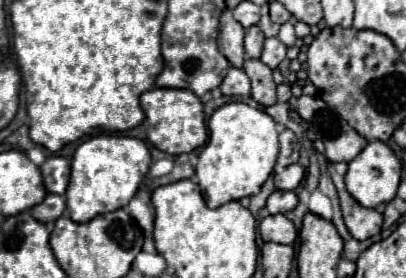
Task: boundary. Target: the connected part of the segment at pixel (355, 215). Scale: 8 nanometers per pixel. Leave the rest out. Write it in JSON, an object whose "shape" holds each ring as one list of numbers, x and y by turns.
{"shape":[[329,166,329,172,333,176,335,188,339,192,339,200,341,200,341,210,343,210,343,218,345,218,345,226,347,230,353,234,353,238,357,240,367,240,375,234,381,232,381,224,383,224,383,214,373,210,373,208,365,208,361,206,345,188,343,184,343,176,339,176,333,166]]}

